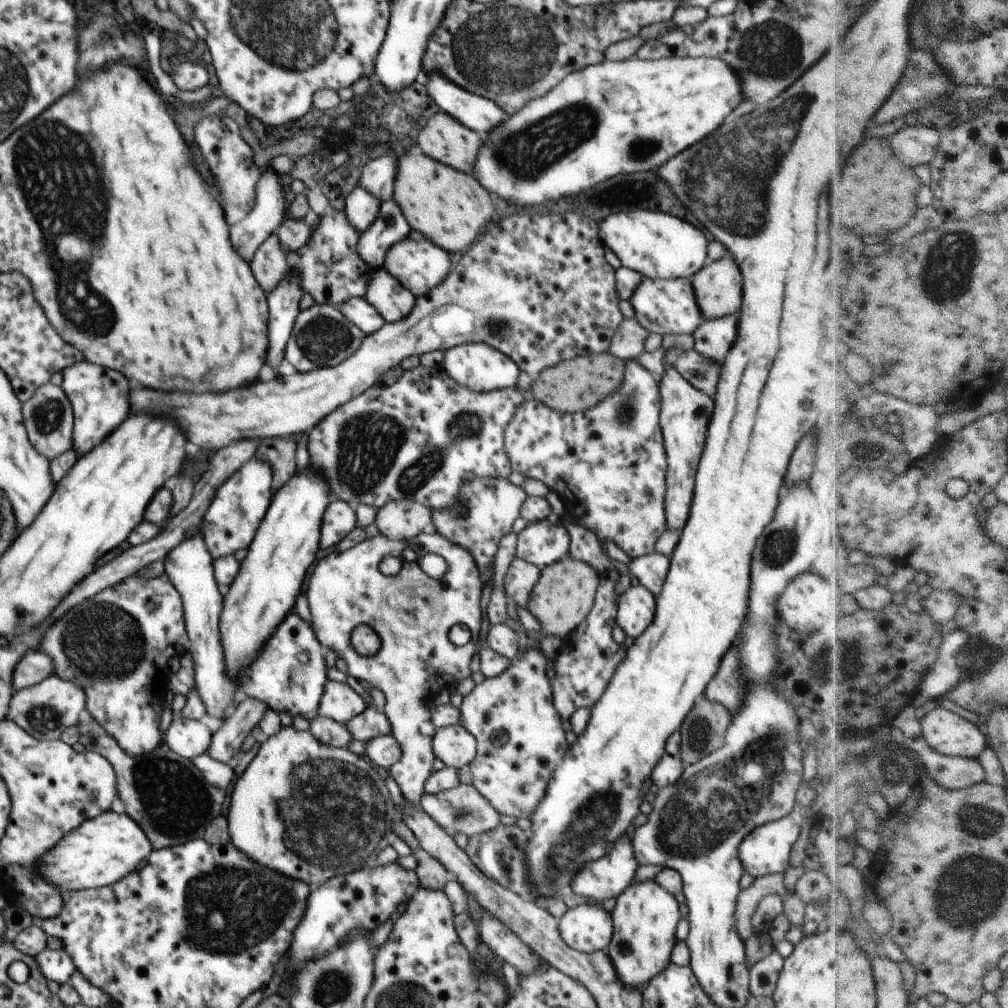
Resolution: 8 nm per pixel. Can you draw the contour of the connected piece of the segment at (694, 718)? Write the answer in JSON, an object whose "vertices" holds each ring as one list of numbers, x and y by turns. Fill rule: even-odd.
{"vertices":[[698,702,680,728,681,756,692,765,722,748,732,714,720,703]]}

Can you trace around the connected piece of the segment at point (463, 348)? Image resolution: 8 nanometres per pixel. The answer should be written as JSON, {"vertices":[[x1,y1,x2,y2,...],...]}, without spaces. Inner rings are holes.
{"vertices":[[483,342,464,343,444,352,441,366,447,375,474,392,490,392,516,387,520,368,508,356]]}

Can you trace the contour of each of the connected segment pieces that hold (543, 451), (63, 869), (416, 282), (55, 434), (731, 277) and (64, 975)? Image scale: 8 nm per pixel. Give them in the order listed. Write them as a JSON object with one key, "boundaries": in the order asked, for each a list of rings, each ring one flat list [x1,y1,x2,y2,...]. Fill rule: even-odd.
{"boundaries":[[[630,359,625,361,622,384,595,407,575,413,561,413,535,398,522,401,512,420,504,427,505,451,513,470,524,477,539,480,550,491,562,496,566,486,572,496,568,502,572,500,572,508,576,510,572,518,594,532,599,539,612,540,630,558,635,559,654,553,656,541,667,529,667,456,660,411,659,382,636,359]],[[110,810,85,820,78,828,65,834,50,851,46,851,37,870,41,878,63,891,99,889,128,876,141,860,151,853,151,842,140,825,126,813]],[[406,237,390,247,382,268,394,276,415,297,419,297,432,291,448,276,454,266,449,254,447,250,440,248,430,239,424,238,418,242,418,240]],[[52,383,42,385,30,400,23,403,22,412,30,442,49,461,64,454,68,448,73,448,73,408,61,386]],[[728,256,708,262,691,278,704,322,734,314,742,304,742,276]],[[46,948,36,955,35,959,47,980,54,980,60,985,70,983,72,974,77,970,72,958,64,949,54,951]]]}

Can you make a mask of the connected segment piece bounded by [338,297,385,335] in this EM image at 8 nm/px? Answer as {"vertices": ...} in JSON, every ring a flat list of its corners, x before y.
{"vertices":[[364,297,349,298,338,308,346,318,367,335,378,332,384,326,382,315]]}

